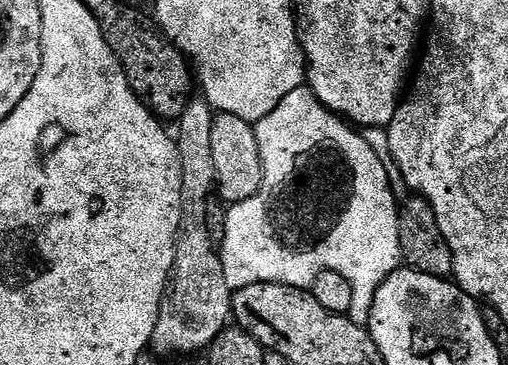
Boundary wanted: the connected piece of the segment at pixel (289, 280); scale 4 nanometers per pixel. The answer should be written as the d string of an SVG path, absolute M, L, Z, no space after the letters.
M303 86L292 90L272 114L254 124L256 142L260 146L260 162L262 163L262 185L252 197L239 204L229 205L230 213L226 216L226 233L220 238L220 255L224 266L224 278L232 290L247 288L253 284L283 284L293 288L309 289L316 282L322 272L335 272L343 278L348 278L348 286L352 286L352 306L350 312L356 314L359 323L369 325L372 314L372 302L376 298L376 290L380 290L382 281L390 277L391 272L400 267L400 253L398 250L398 210L399 201L390 200L390 176L386 173L387 161L378 157L378 152L361 136L361 131L355 130L343 117L325 108L316 98L316 94L309 87Z

